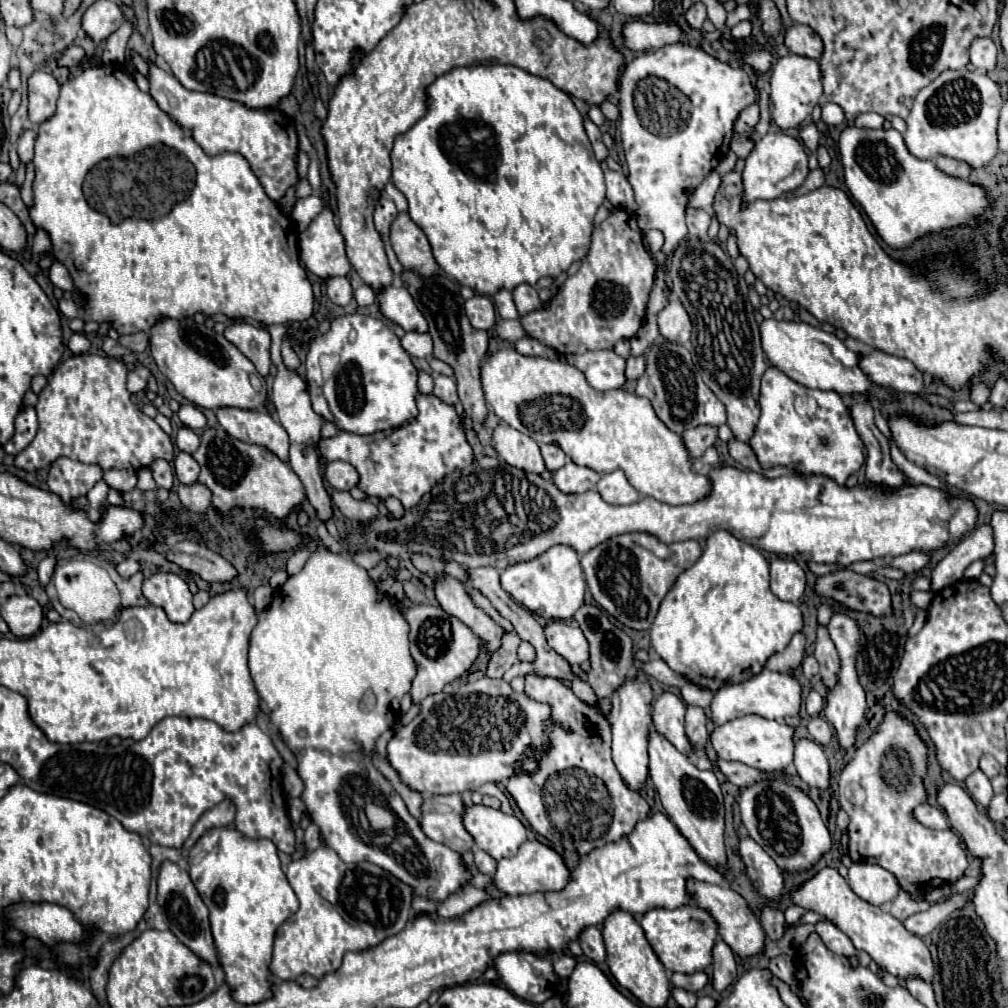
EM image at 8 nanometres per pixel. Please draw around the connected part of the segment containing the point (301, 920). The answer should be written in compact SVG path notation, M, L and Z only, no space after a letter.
M325 845L307 857L293 859L287 879L301 907L277 929L271 961L271 973L277 979L293 981L303 973L321 979L341 967L345 953L371 949L403 931L409 921L413 891L407 883L367 861L347 865Z

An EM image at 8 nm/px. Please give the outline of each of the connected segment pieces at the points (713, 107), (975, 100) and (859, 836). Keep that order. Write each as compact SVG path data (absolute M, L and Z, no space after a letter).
M687 43L647 51L625 65L619 81L619 131L639 205L637 223L643 231L657 229L665 235L665 261L657 269L665 275L667 289L671 289L667 261L687 237L687 199L729 153L733 123L755 99L757 91L743 69L733 69Z
M969 69L943 71L917 93L911 113L905 119L905 145L917 159L945 155L967 161L971 167L983 167L997 155L997 119L1001 105L999 87L985 73Z
M887 711L877 729L869 739L855 749L853 759L845 765L839 775L839 805L849 815L849 857L855 863L875 863L891 871L899 881L901 889L915 895L927 883L949 885L963 877L967 869L967 853L961 847L961 839L955 831L935 831L923 827L911 811L927 803L927 789L923 779L929 771L929 751L927 745L919 739L917 727L905 721L897 711Z

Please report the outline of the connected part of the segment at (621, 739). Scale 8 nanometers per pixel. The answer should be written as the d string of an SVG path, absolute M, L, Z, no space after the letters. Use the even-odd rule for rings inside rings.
M627 679L611 697L611 713L607 717L607 721L611 723L611 733L613 733L613 763L623 779L623 783L631 789L631 791L641 791L647 785L647 731L651 725L651 701L653 701L653 693L651 693L651 685L647 681L631 681Z

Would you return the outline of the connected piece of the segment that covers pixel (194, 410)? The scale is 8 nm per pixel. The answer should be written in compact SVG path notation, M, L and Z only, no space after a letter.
M181 405L177 415L183 421L183 425L193 429L193 431L201 431L201 429L207 427L207 419L205 419L203 411L199 407L195 407L195 405Z

